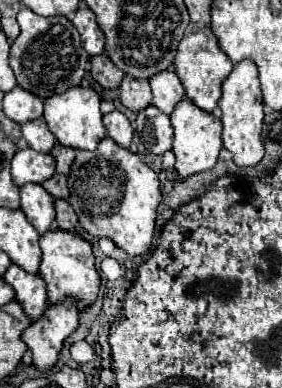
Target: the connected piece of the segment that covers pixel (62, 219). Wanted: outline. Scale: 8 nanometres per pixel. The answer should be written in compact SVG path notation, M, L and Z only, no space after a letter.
M57 198L55 200L55 210L57 210L57 218L55 220L57 220L59 228L63 228L63 230L75 230L75 226L77 226L77 214L75 214L73 206L67 200Z

